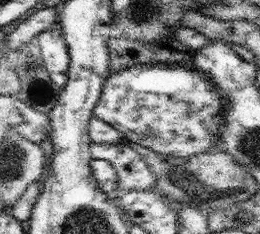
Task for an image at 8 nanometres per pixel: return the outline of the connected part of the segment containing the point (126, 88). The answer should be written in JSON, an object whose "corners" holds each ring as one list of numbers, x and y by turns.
{"corners":[[192,58,184,62,174,63,138,63,130,68,125,68,124,70,111,73,111,75,106,79,106,82,103,84,103,89,98,104,94,107,93,115,104,120,105,123,111,124,114,128,119,129,129,144,136,143,145,146,146,148,151,148,160,154,186,158,188,156,192,156,193,154,200,154,201,152,216,151,214,148,217,146,217,142,221,139,223,110,225,110,225,98,223,97,223,94,215,87,215,84,212,81,209,82,209,80,205,77,205,74,202,74,197,70,195,62]]}

